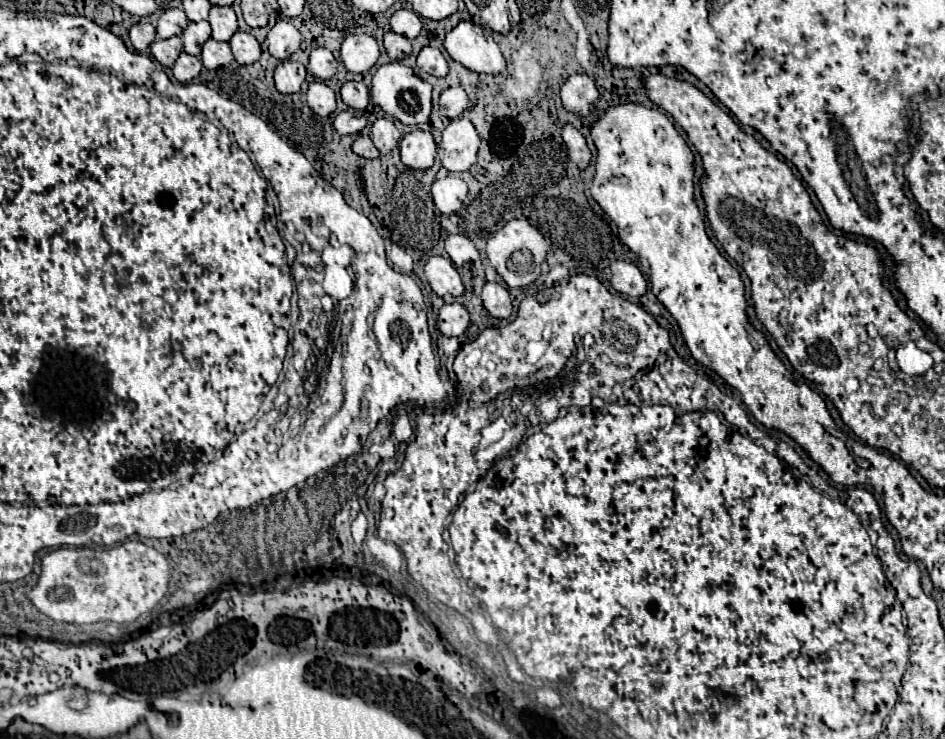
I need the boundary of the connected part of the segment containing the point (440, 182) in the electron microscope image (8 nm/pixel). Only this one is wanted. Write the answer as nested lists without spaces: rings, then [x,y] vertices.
[[[446,175],[432,183],[434,205],[446,215],[460,211],[467,195],[468,185],[458,175]]]

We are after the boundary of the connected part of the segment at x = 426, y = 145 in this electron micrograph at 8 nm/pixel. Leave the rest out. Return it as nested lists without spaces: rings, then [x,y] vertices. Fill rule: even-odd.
[[[414,129],[400,141],[402,163],[410,169],[428,169],[436,159],[436,143],[430,131]]]

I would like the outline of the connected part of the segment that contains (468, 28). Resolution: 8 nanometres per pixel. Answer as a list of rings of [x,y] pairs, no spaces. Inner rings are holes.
[[[460,21],[452,27],[444,37],[444,47],[454,61],[462,63],[470,71],[502,73],[506,69],[498,43],[492,39],[488,29],[472,21]]]

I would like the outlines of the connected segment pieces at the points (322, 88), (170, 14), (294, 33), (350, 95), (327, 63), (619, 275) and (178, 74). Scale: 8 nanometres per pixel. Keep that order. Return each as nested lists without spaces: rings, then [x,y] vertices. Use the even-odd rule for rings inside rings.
[[[314,81],[308,85],[306,101],[308,101],[310,109],[322,117],[336,111],[336,93],[324,81]]]
[[[166,9],[156,23],[156,35],[160,39],[170,39],[174,35],[182,35],[184,27],[188,25],[188,17],[182,9]]]
[[[278,19],[266,39],[268,39],[268,51],[276,59],[288,59],[292,53],[298,51],[302,43],[300,31],[288,19]]]
[[[346,81],[346,83],[342,85],[342,89],[340,89],[340,95],[342,95],[342,101],[344,101],[348,107],[360,109],[360,111],[366,109],[368,97],[370,97],[368,87],[366,87],[364,83],[360,83],[360,81]]]
[[[324,47],[312,49],[308,67],[310,67],[310,71],[312,71],[316,77],[320,77],[320,79],[330,79],[330,77],[336,73],[336,65],[338,65],[338,61],[334,59],[334,55],[332,55],[328,49],[324,49]]]
[[[614,261],[614,263],[610,263],[610,271],[612,271],[610,285],[618,293],[628,295],[628,297],[640,297],[646,293],[646,279],[634,263]]]
[[[180,53],[180,57],[176,59],[176,63],[172,67],[172,73],[180,83],[190,83],[192,79],[196,79],[200,75],[200,69],[202,69],[202,63],[198,57]]]

